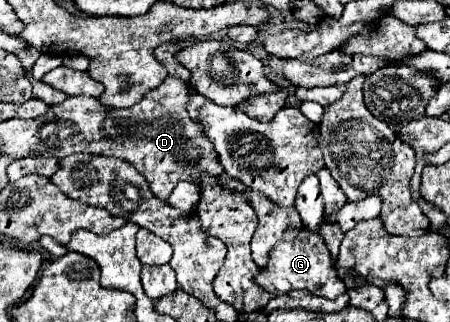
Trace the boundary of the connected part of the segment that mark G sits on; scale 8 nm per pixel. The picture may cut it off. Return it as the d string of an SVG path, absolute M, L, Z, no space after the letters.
M302 230L302 234L298 234L294 240L278 242L278 246L274 246L268 254L268 264L254 276L254 282L274 296L288 294L292 290L308 290L316 296L332 300L346 292L344 282L336 276L334 260L326 248L326 242L320 234L310 230Z

